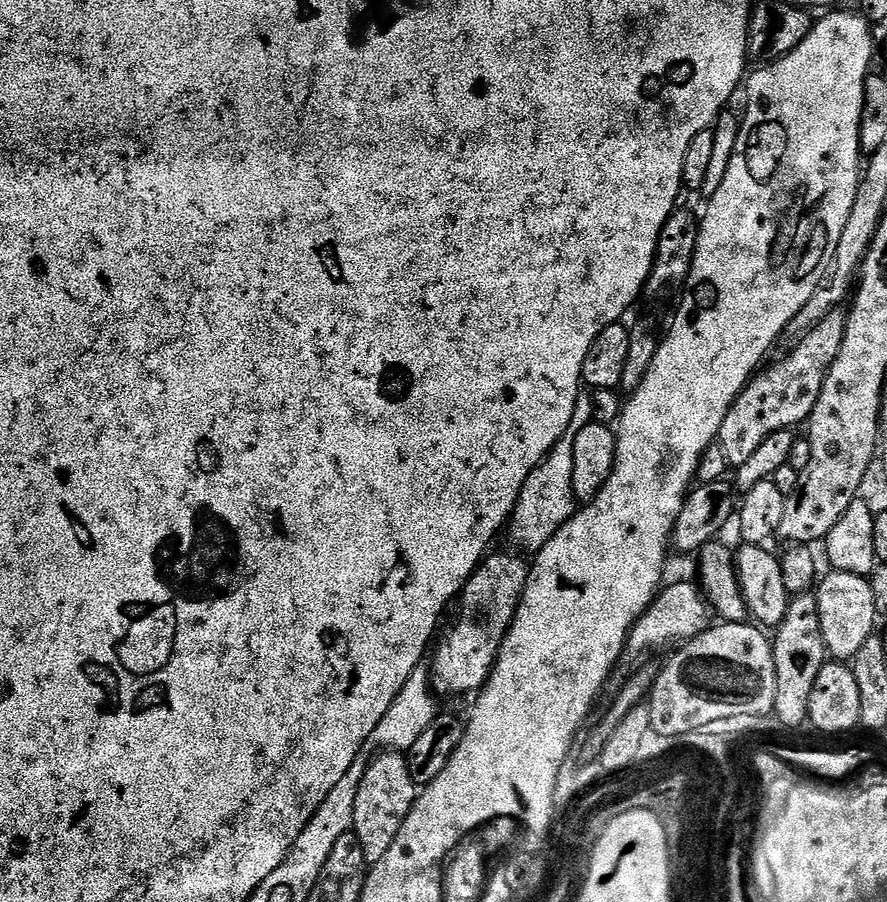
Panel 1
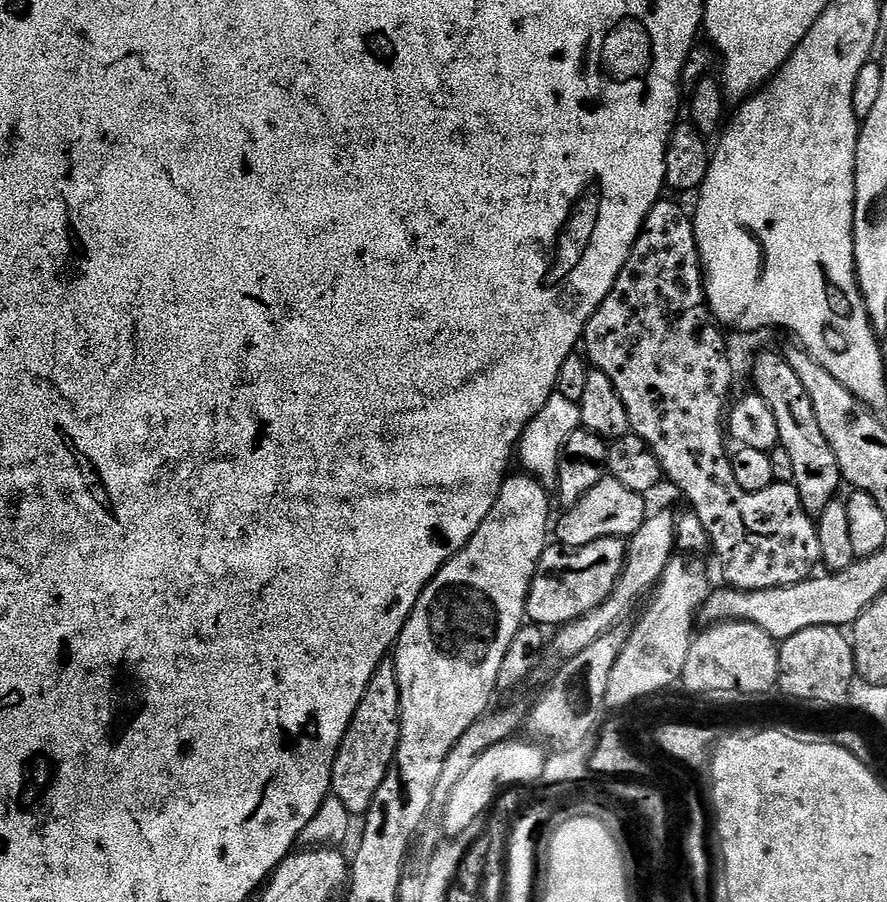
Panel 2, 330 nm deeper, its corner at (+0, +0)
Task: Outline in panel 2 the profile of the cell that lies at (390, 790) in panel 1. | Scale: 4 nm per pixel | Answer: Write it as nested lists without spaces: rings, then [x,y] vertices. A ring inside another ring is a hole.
[[[386,658],[374,670],[370,686],[346,730],[340,743],[338,754],[332,767],[331,795],[346,806],[346,810],[356,818],[363,817],[368,811],[378,786],[387,778],[394,767],[396,751],[400,745],[400,687],[395,663]]]

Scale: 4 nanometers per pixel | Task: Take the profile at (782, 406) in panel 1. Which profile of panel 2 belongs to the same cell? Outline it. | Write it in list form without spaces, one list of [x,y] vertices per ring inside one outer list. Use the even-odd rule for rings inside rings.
[[[653,511],[648,519],[642,522],[642,526],[627,541],[624,568],[620,572],[614,590],[606,598],[606,602],[602,602],[597,608],[590,610],[577,620],[569,624],[561,624],[555,629],[556,637],[554,635],[551,637],[550,648],[551,651],[554,650],[560,655],[561,661],[574,658],[574,654],[582,654],[582,650],[586,650],[586,646],[591,646],[597,638],[602,638],[602,634],[621,627],[625,623],[624,619],[628,615],[631,617],[637,611],[641,601],[660,583],[666,566],[672,561],[672,557],[677,551],[676,522],[675,515],[671,516],[668,512],[656,511]]]

